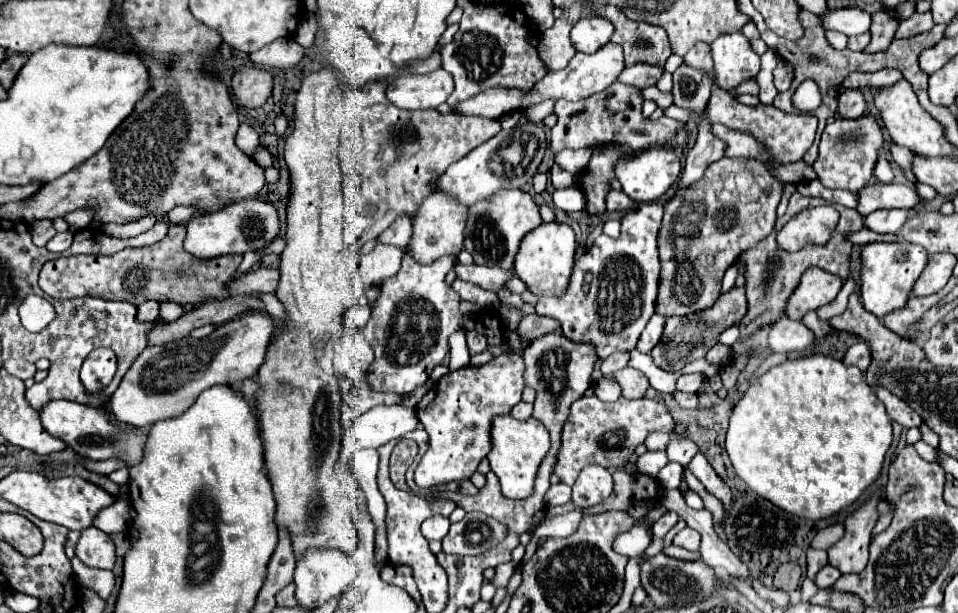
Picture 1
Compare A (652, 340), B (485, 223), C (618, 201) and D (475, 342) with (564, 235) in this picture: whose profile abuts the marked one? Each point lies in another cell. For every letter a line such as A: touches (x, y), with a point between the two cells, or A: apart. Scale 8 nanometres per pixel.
A: apart
B: touches (521, 241)
C: apart
D: apart

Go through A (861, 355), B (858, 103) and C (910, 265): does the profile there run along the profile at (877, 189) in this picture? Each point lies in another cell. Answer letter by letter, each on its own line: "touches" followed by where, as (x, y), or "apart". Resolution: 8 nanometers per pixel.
A: apart
B: apart
C: apart

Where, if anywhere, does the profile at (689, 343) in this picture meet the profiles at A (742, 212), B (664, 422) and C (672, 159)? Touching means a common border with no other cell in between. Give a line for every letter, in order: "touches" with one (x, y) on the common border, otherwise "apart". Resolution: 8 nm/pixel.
A: touches (695, 311)
B: apart
C: apart

